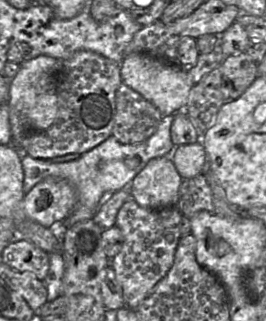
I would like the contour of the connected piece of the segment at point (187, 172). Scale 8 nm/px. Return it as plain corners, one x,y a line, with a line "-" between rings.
201,138
197,143
175,147
167,157
173,161
183,180
202,174
207,168
207,156

